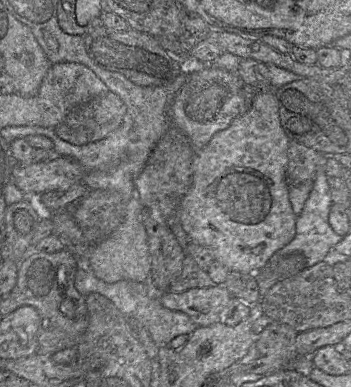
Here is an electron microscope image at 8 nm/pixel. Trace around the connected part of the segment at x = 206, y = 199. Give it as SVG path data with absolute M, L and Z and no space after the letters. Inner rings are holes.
M264 91L257 92L245 113L235 118L226 129L215 133L209 143L195 153L192 170L192 182L188 192L183 197L178 208L178 220L183 230L187 233L190 242L195 242L207 248L213 255L214 261L218 261L229 271L254 274L256 271L264 268L268 264L271 256L291 242L295 236L296 220L298 216L296 216L292 210L289 199L290 186L286 178L286 168L288 162L287 150L289 142L290 140L285 134L280 122L279 105L275 92Z

